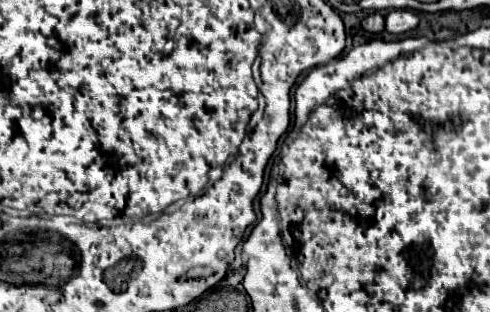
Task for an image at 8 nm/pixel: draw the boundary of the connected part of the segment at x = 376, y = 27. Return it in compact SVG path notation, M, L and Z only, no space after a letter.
M369 13L365 19L363 19L363 29L369 31L369 33L381 33L385 31L385 19L381 13Z

